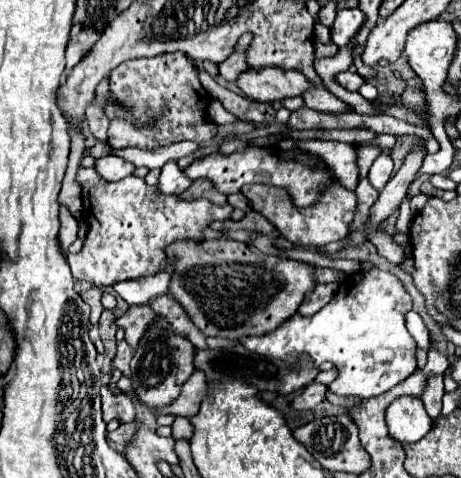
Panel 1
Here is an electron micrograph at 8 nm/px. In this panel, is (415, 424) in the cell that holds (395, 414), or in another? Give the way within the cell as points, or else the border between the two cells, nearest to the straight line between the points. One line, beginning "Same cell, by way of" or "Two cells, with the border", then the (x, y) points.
Same cell, by way of (404, 423)

